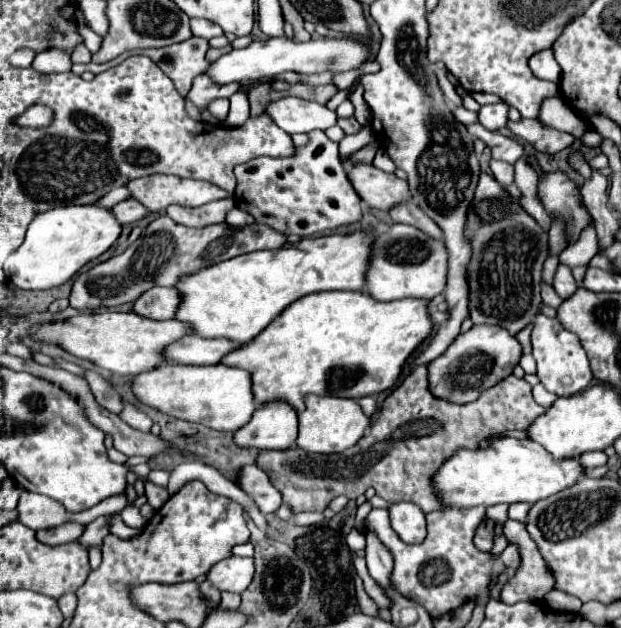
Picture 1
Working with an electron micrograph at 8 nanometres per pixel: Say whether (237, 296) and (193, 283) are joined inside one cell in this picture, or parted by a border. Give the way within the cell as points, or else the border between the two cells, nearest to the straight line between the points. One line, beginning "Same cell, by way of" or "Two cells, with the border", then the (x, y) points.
Same cell, by way of (215, 289)

